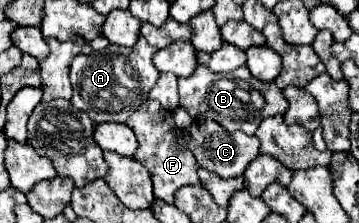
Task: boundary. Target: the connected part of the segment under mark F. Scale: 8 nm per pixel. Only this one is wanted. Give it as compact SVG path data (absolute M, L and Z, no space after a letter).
M145 100L145 104L141 104L141 108L133 112L133 116L129 116L127 124L133 128L139 142L139 150L133 158L149 170L155 198L161 198L167 204L173 204L173 196L181 186L199 184L197 162L193 160L193 154L189 152L189 148L185 148L185 134L175 126L173 112L161 108L161 104L157 104L155 100Z

